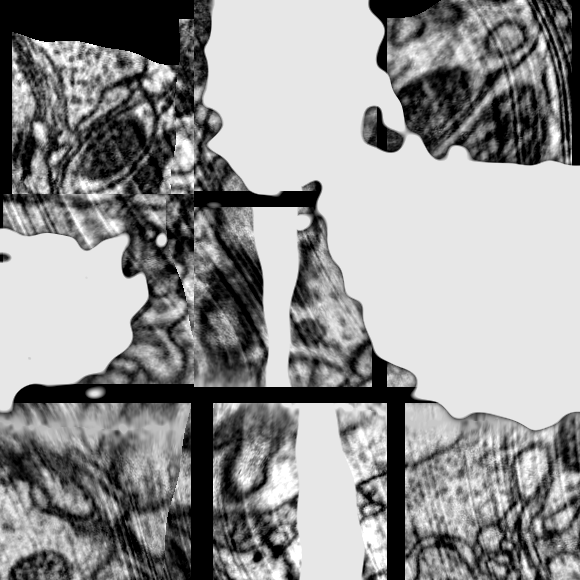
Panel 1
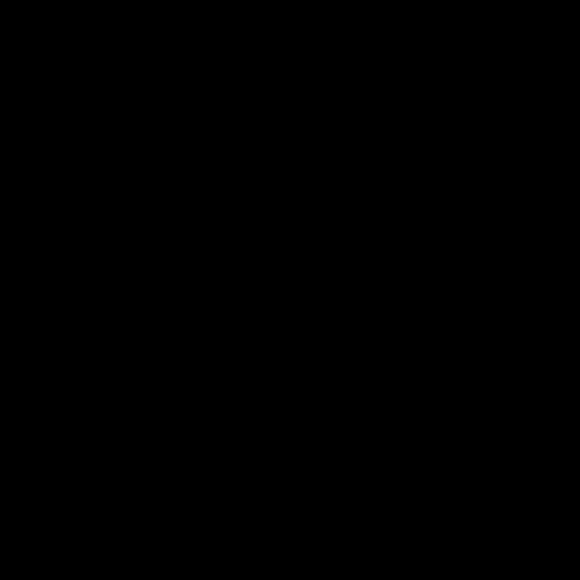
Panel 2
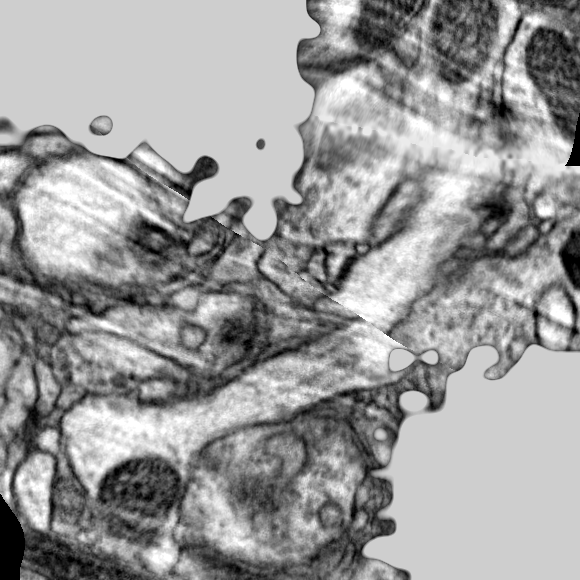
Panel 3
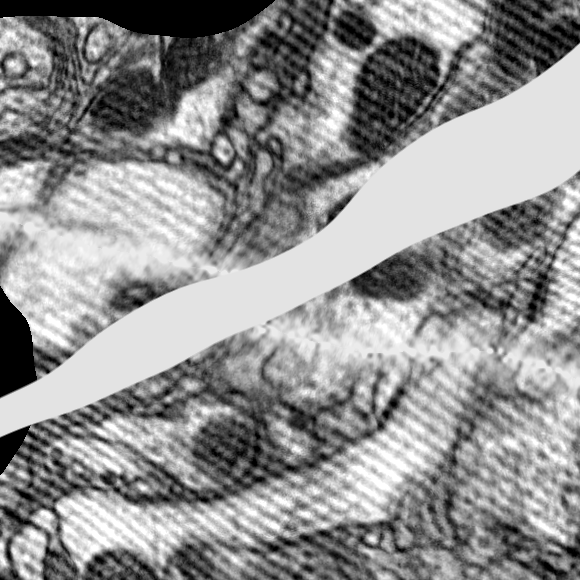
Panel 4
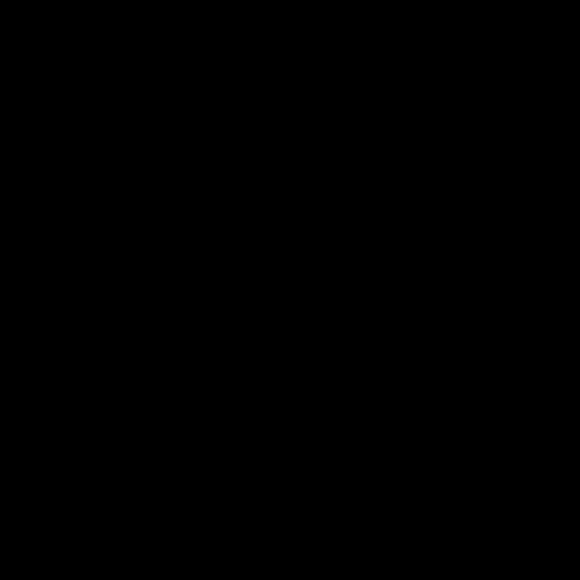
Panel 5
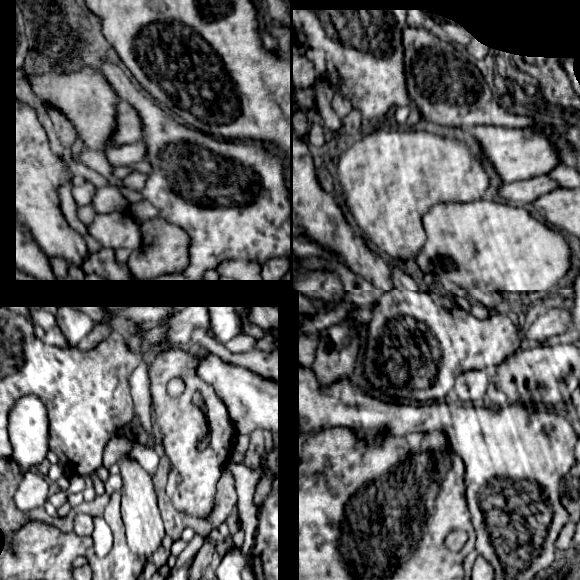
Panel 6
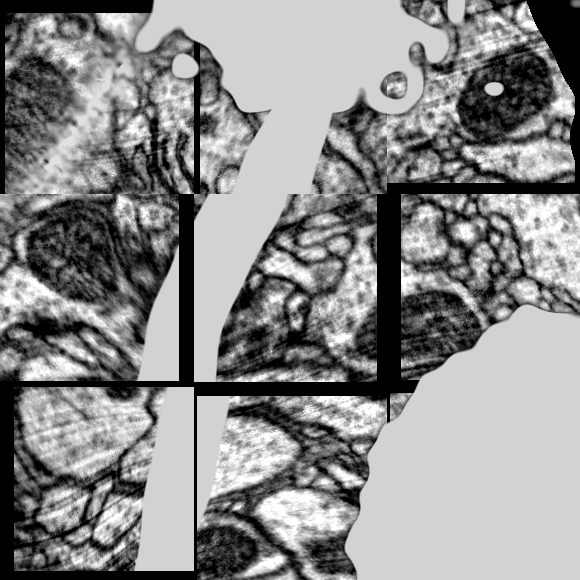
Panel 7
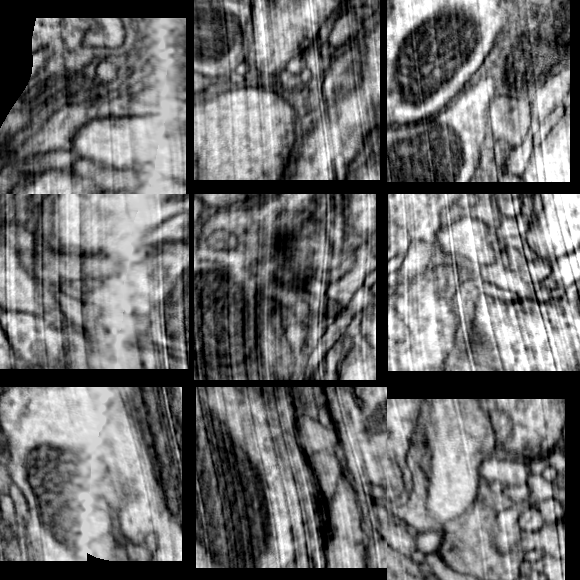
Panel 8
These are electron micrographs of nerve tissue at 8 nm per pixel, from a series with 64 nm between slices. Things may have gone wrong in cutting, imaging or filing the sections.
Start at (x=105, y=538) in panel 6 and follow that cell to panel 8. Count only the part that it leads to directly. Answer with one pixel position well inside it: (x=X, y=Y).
(x=509, y=521)

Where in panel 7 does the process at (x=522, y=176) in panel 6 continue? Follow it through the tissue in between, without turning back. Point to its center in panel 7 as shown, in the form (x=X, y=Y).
(x=115, y=515)

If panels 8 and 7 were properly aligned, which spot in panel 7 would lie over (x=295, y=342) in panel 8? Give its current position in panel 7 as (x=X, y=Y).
(x=142, y=201)

